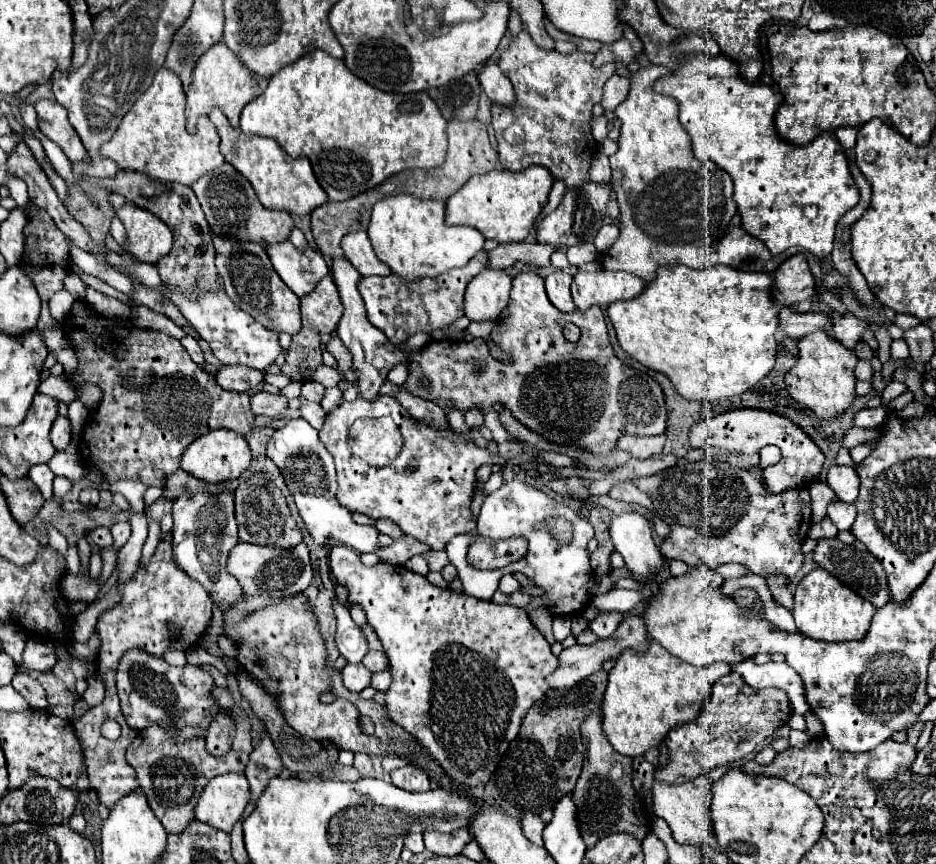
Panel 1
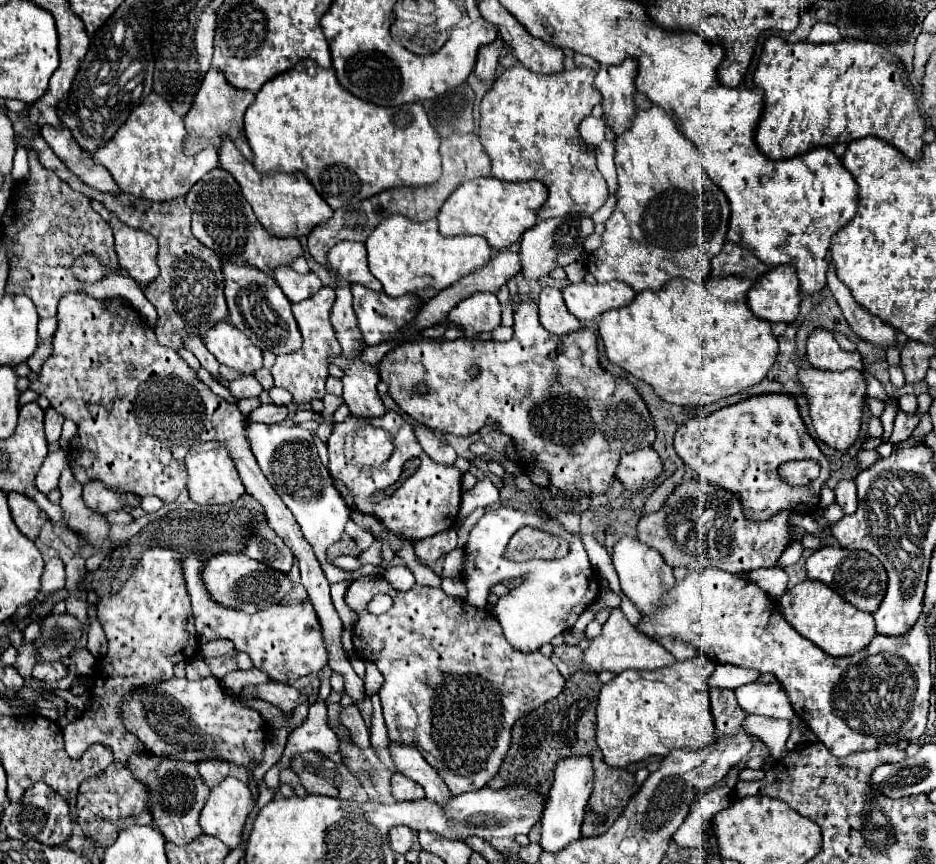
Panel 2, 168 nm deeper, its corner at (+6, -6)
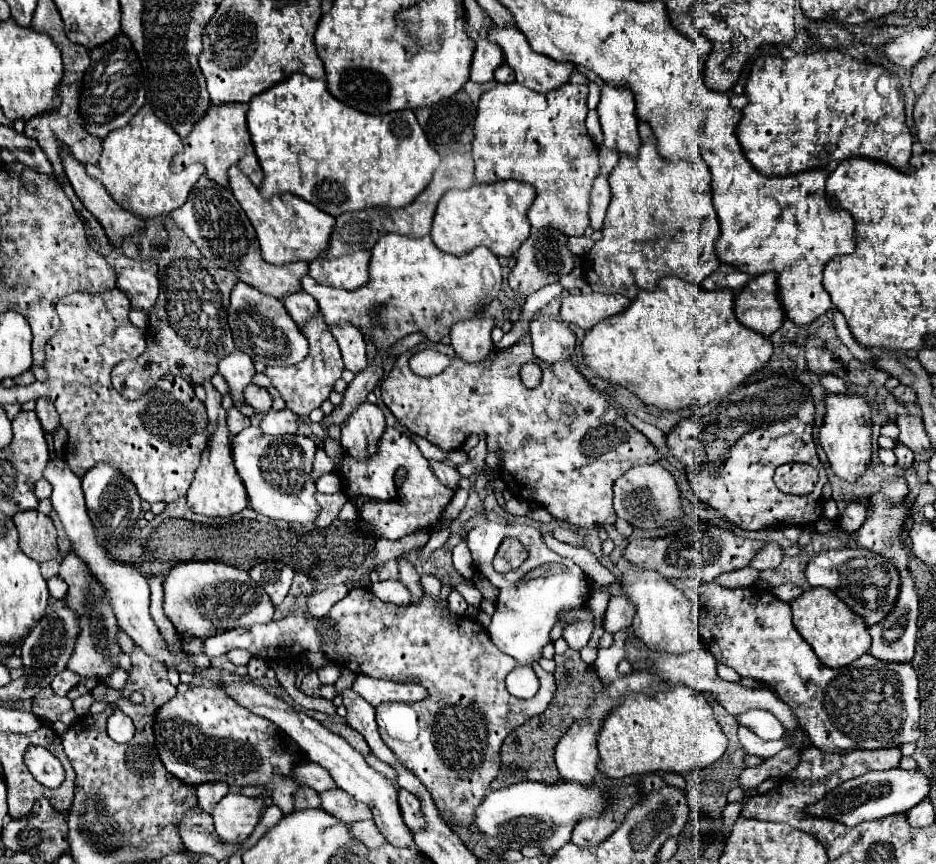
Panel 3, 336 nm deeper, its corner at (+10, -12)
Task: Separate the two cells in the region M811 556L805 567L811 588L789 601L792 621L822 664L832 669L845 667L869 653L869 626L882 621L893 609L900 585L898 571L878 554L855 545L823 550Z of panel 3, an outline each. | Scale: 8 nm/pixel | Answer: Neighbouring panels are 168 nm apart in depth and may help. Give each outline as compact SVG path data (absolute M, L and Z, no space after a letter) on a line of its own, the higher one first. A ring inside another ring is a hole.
M855 545L840 549L823 550L808 557L805 567L805 577L811 587L826 587L834 596L838 597L862 620L866 625L872 626L893 609L899 592L899 575L894 565L867 549Z
M811 587L803 590L799 597L789 601L792 621L798 633L814 650L822 664L832 669L845 667L855 659L869 653L871 635L869 626L862 616L851 611L845 603L831 593L826 587Z

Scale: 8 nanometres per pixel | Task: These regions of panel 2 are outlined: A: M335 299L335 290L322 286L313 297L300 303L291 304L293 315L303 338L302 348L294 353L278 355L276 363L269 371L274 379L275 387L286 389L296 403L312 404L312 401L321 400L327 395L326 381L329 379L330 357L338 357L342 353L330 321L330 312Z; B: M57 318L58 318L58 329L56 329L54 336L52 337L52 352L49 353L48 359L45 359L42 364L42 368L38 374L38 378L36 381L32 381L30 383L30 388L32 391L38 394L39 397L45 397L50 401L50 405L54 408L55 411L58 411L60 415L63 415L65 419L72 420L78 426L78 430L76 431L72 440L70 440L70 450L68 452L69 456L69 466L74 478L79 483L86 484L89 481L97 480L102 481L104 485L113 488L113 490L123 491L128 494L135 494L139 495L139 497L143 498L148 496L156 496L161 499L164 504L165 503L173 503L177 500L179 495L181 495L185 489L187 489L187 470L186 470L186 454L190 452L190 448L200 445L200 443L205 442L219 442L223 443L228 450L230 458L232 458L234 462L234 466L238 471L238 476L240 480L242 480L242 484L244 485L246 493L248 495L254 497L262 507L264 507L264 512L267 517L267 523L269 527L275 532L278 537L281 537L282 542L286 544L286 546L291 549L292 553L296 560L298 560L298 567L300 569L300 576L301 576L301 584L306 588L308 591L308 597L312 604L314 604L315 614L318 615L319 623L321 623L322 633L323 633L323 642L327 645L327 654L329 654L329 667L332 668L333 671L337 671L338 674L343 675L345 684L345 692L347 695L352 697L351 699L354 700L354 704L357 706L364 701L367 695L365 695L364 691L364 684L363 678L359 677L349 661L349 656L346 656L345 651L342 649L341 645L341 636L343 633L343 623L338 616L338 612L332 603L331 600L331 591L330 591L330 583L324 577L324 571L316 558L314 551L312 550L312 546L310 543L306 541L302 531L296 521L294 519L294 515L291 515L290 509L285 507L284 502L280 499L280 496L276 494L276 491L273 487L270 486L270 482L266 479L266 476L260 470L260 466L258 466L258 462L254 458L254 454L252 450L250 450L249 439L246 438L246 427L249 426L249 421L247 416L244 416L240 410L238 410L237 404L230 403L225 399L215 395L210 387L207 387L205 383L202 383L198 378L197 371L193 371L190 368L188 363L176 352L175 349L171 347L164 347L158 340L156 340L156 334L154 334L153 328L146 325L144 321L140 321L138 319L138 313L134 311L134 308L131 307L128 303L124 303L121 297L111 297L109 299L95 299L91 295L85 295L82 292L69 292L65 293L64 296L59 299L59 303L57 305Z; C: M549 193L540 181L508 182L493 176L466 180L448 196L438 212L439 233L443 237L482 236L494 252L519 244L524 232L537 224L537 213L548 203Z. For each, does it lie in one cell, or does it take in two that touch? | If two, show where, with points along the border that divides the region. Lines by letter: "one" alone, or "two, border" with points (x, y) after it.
A: one
B: one
C: one

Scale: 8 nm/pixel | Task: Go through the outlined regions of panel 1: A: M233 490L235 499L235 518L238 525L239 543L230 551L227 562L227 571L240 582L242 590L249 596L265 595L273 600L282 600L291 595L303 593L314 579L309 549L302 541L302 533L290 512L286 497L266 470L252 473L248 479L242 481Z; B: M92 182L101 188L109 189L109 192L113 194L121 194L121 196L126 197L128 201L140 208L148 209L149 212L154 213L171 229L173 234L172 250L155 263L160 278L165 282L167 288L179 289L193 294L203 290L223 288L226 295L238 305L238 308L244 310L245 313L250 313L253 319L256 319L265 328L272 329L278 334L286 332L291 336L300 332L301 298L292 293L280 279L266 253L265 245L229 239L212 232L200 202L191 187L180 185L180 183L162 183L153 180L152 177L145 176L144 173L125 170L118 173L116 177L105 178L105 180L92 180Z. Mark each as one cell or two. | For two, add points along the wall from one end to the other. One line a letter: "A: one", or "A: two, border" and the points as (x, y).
A: two, border (239, 542), (243, 541), (277, 547), (293, 547), (301, 542)
B: two, border (211, 231), (210, 237), (215, 251), (214, 266), (220, 277), (221, 287)

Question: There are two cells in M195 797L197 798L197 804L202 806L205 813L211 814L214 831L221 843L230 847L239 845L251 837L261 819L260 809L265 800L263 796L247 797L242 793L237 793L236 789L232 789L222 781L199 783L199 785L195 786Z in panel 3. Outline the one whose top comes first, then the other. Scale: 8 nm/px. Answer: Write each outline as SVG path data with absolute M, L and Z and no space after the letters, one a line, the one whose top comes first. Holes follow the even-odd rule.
M222 781L199 783L199 785L195 786L197 804L202 806L205 813L211 814L211 810L217 805L218 800L225 797L229 793L230 788L227 783Z
M230 788L229 793L222 799L219 799L217 805L211 810L214 831L221 843L233 847L233 845L239 845L250 838L261 819L260 809L264 804L264 800L263 796L247 797L242 793L237 793L236 789Z

